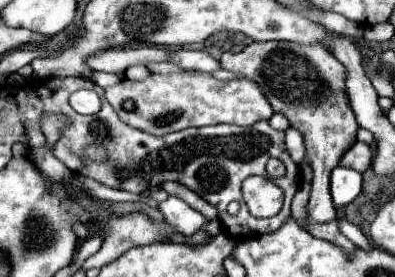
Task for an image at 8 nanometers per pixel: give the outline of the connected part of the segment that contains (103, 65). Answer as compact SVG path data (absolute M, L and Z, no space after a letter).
M144 46L144 48L128 48L128 50L104 50L88 58L88 64L92 64L94 70L124 74L126 68L134 64L148 66L150 62L168 62L168 60L170 60L170 52L166 48Z

